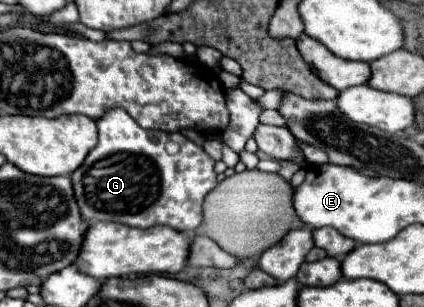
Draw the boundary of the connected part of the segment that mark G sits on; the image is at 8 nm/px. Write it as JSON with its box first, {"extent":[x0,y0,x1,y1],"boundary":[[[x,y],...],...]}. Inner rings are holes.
{"extent":[71,108,217,232],"boundary":[[[111,108],[97,120],[99,142],[83,160],[83,164],[71,174],[75,200],[81,218],[87,222],[105,220],[121,222],[133,228],[153,228],[169,226],[179,232],[193,232],[201,224],[201,204],[203,198],[217,186],[217,174],[213,170],[215,160],[207,156],[201,148],[195,152],[191,140],[179,132],[161,132],[141,128],[123,108]]]}

